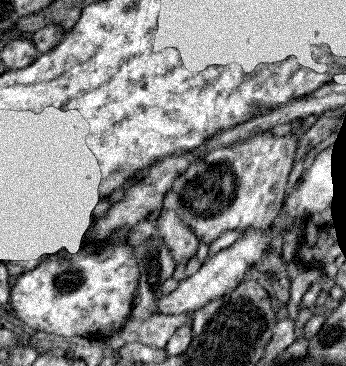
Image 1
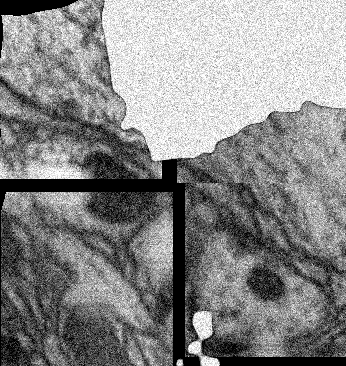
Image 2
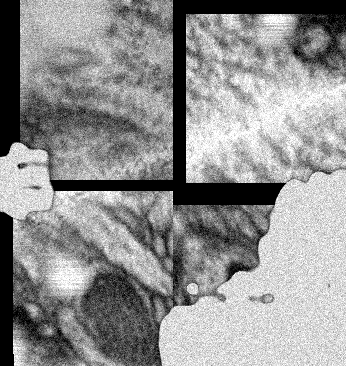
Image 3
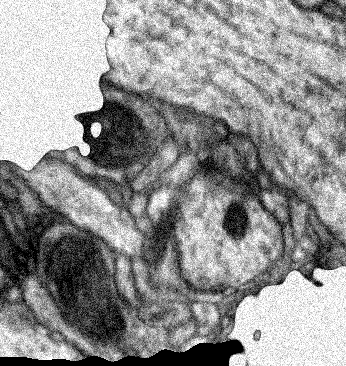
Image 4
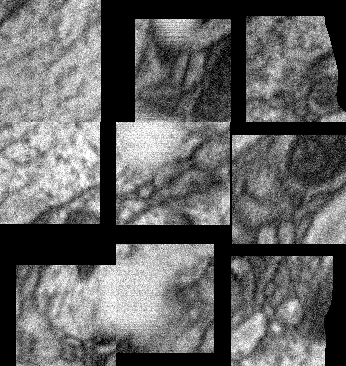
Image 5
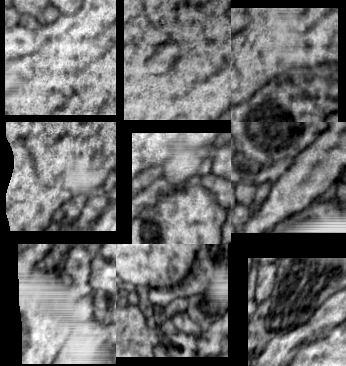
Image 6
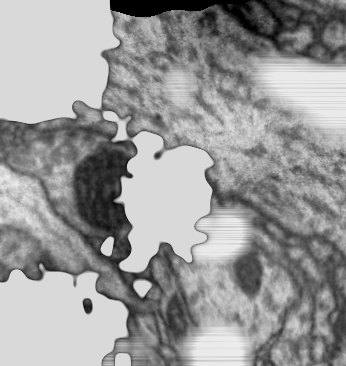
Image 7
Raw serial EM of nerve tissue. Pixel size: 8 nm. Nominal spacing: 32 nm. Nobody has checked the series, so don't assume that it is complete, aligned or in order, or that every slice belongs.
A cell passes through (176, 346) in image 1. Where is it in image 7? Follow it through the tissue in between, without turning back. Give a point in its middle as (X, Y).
(146, 322)

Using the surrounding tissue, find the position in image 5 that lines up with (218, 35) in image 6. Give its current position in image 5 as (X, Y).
(20, 156)

